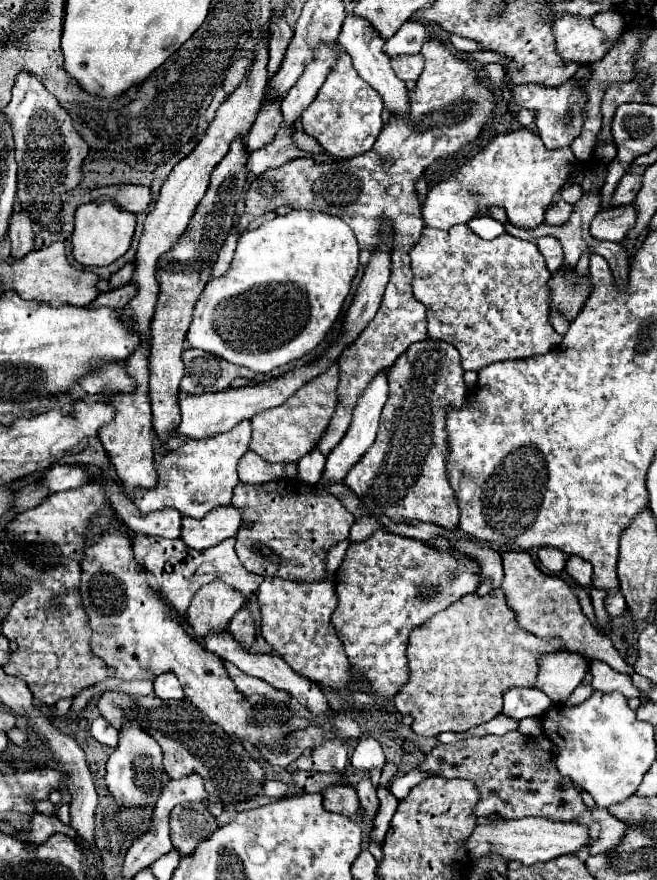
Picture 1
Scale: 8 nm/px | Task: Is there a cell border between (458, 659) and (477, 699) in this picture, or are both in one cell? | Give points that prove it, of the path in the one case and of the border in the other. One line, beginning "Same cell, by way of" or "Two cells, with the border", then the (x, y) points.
Same cell, by way of (475, 697)

